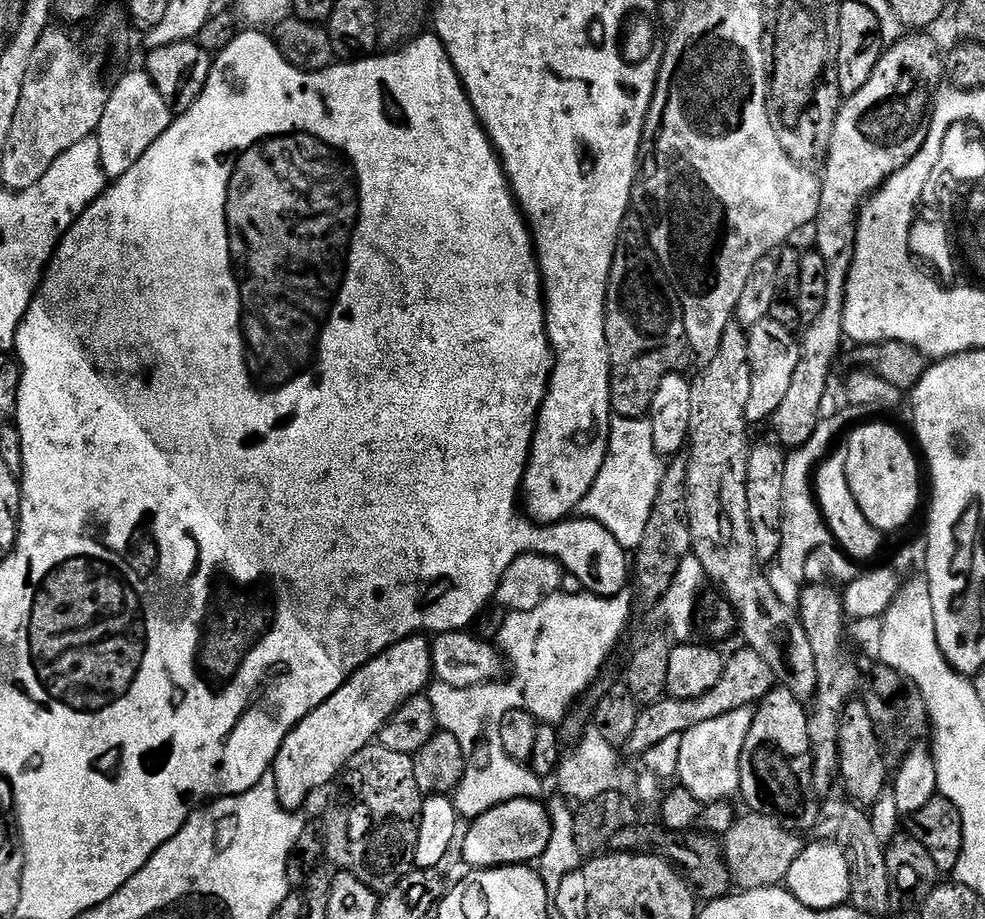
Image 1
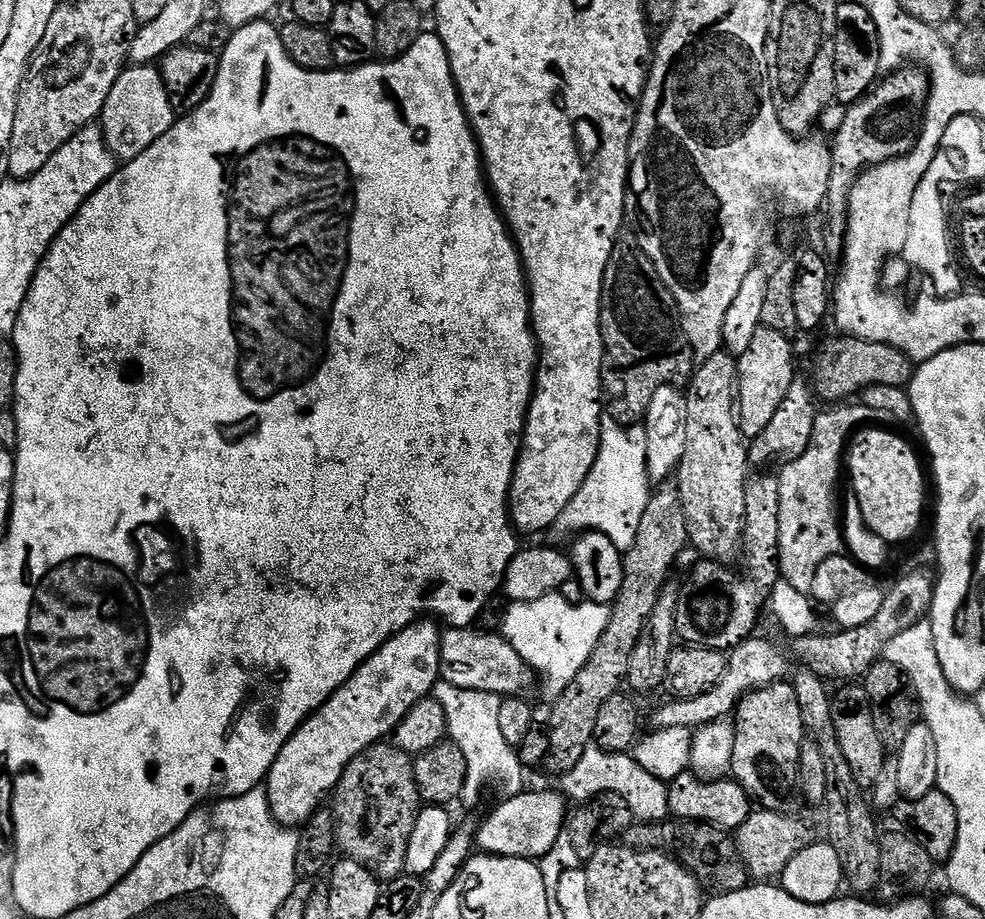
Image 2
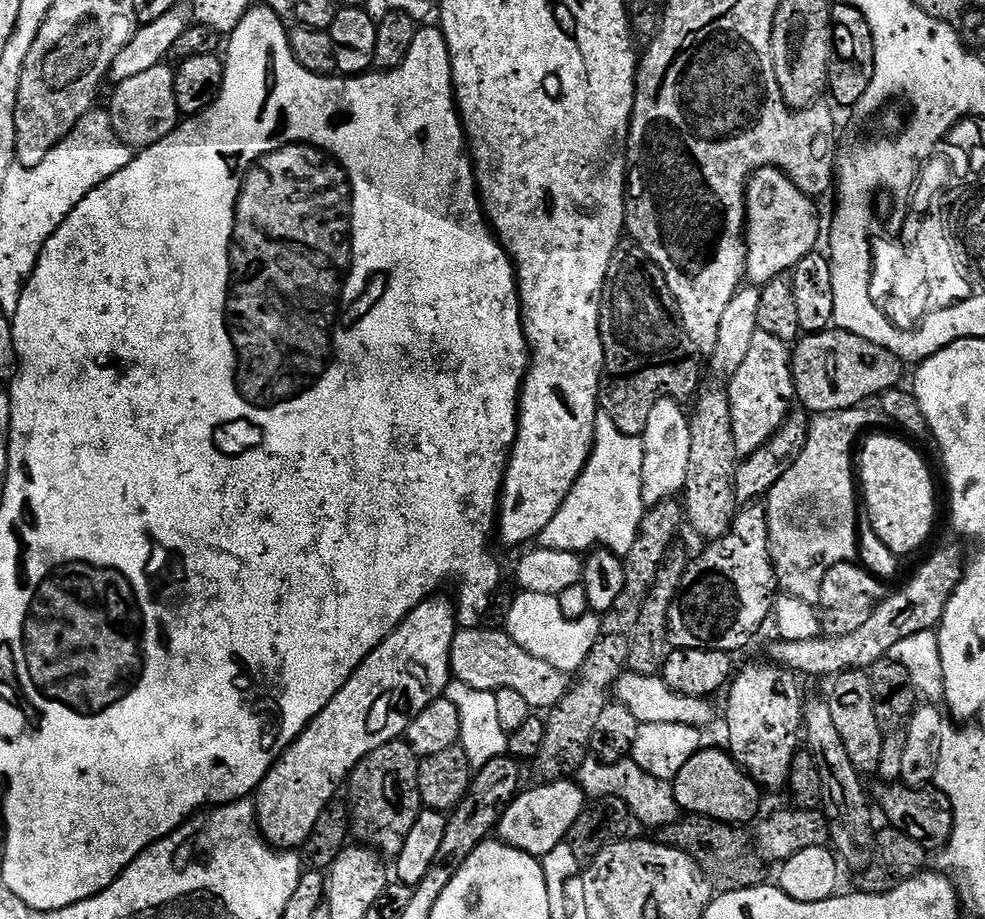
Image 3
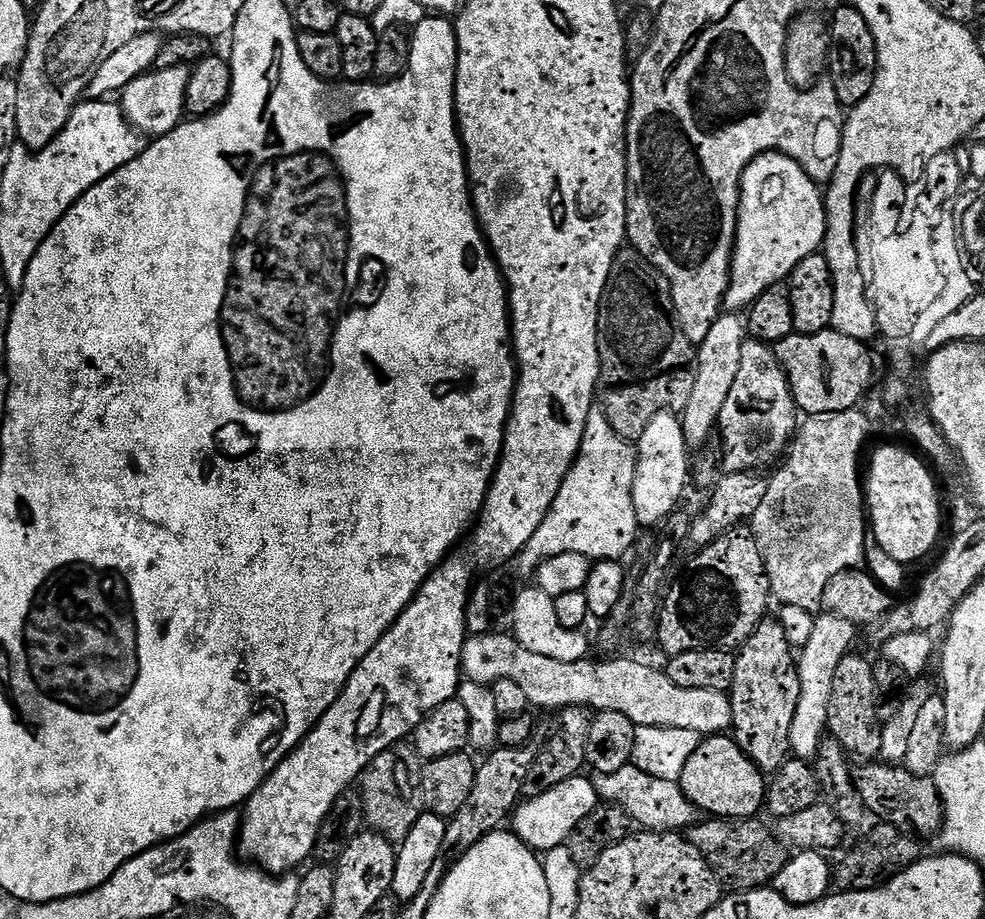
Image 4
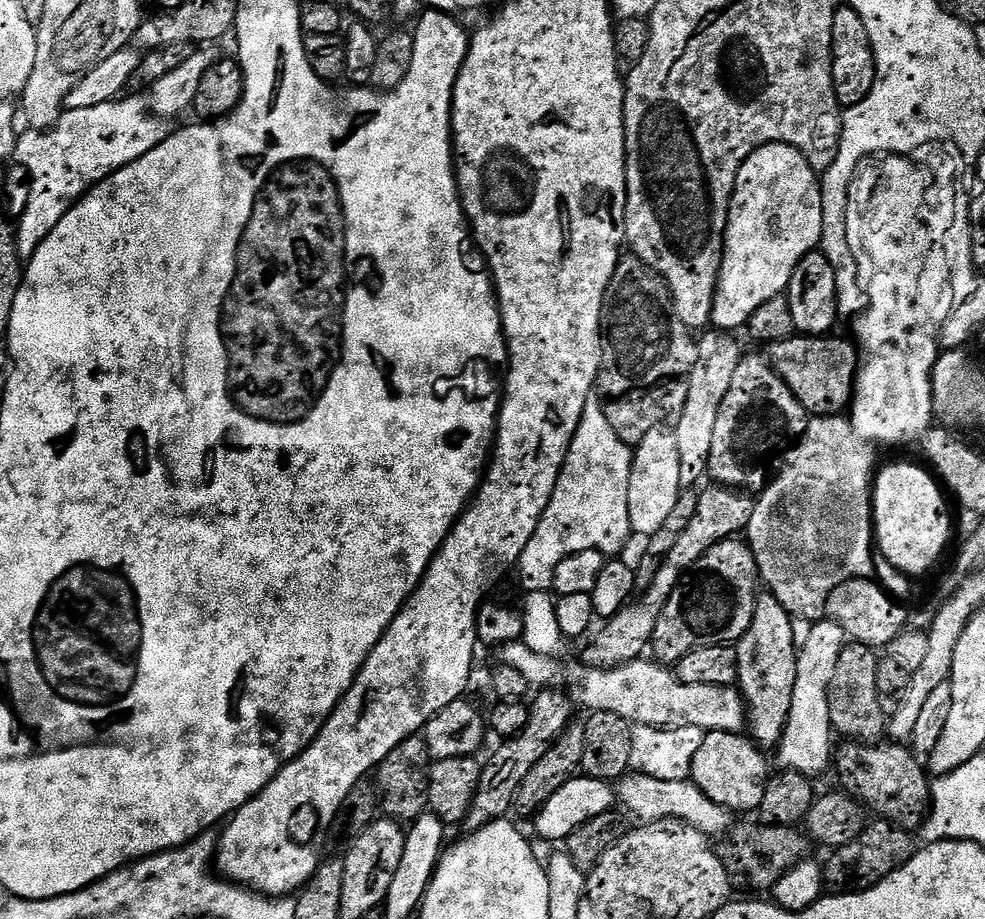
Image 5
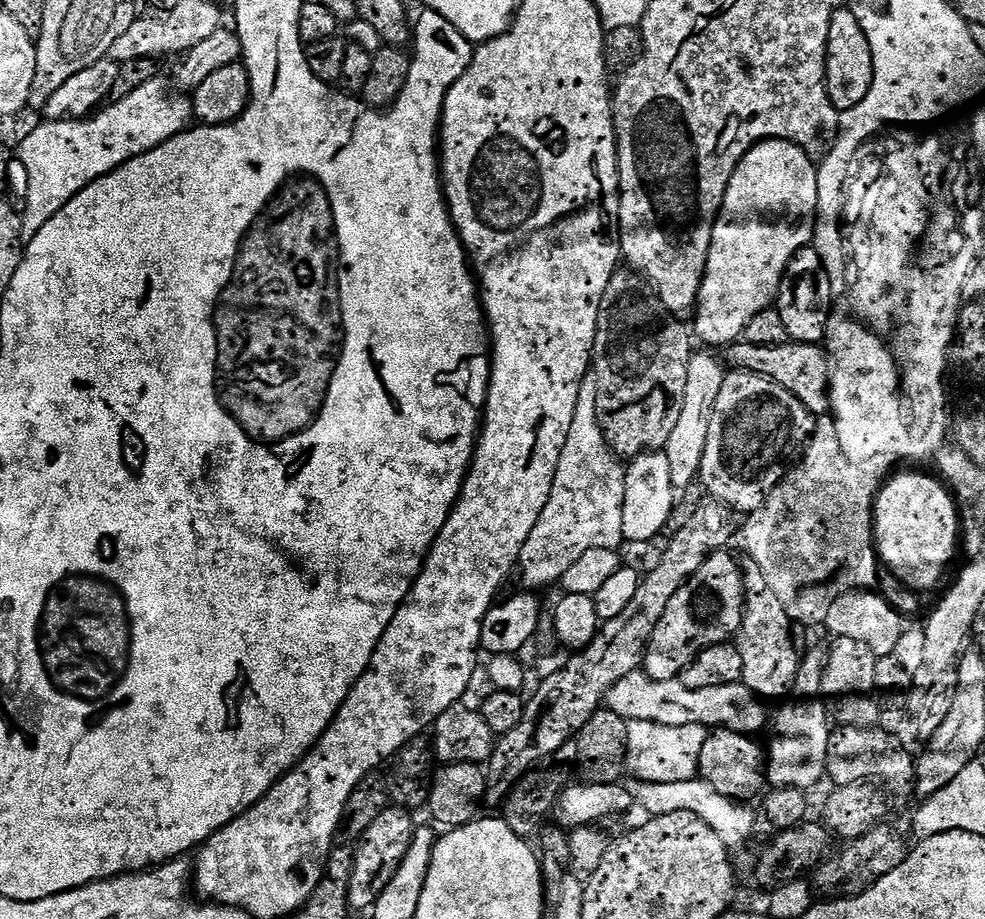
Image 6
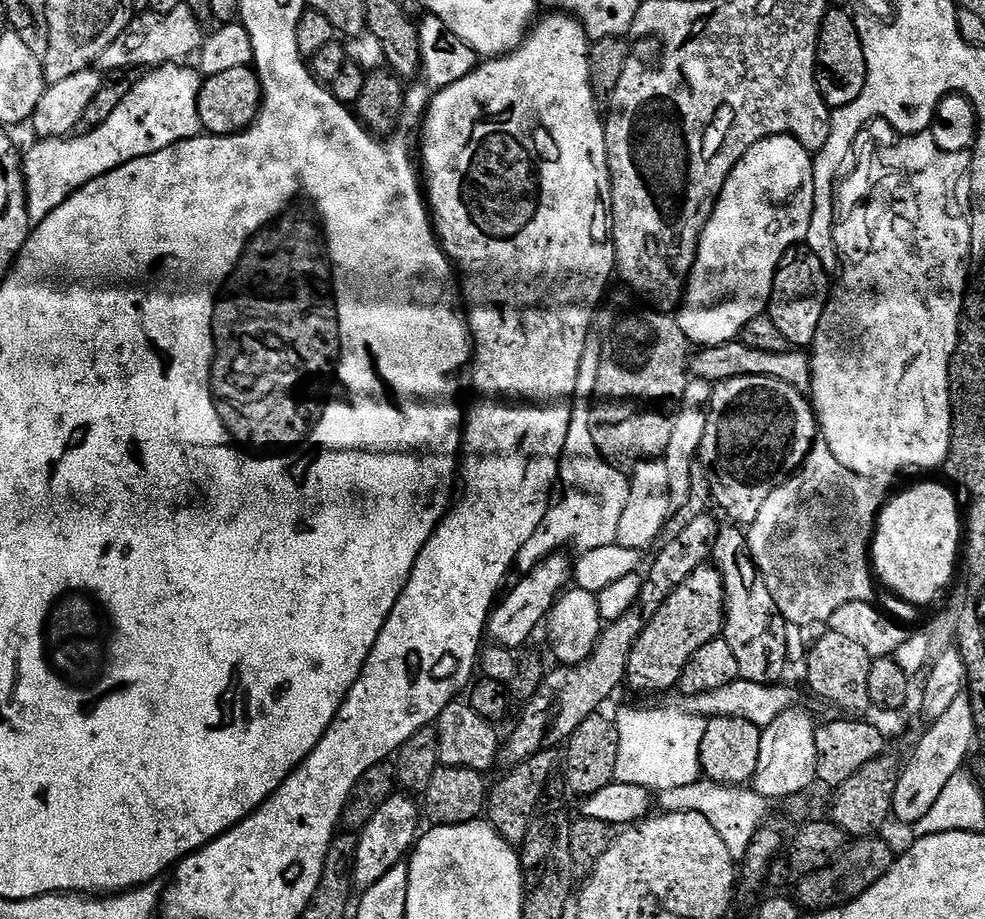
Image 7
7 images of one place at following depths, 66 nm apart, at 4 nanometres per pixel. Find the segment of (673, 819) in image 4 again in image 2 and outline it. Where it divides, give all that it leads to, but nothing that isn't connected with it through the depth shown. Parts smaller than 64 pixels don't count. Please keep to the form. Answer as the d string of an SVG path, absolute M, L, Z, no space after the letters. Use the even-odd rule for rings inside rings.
M589 746L586 754L582 754L578 766L574 766L574 770L563 773L562 780L564 780L562 792L569 801L587 802L609 792L626 798L626 806L630 806L633 817L637 821L653 824L659 820L669 819L668 784L644 770L635 755L622 752L610 753L597 746Z

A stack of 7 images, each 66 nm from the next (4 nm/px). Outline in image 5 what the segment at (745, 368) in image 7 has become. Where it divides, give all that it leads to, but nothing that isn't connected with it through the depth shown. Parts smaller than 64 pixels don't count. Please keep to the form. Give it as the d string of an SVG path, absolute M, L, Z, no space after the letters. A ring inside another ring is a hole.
M794 334L770 348L770 360L776 375L792 391L809 417L843 413L851 401L852 389L856 386L857 349L851 343L843 344L840 340L832 339Z

